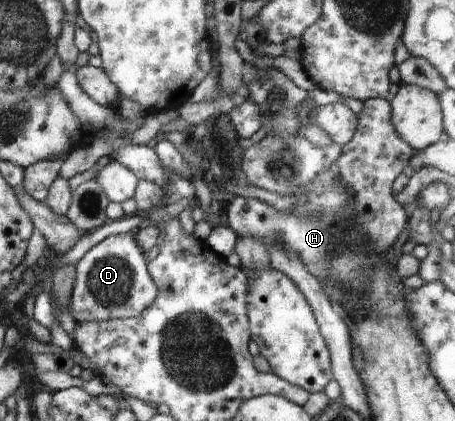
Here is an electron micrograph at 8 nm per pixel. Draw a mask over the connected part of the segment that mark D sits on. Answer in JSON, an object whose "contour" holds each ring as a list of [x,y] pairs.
{"contour":[[[131,232],[109,236],[89,249],[76,264],[75,283],[69,299],[69,313],[76,325],[139,316],[158,295],[147,263],[146,253],[137,247]]]}

